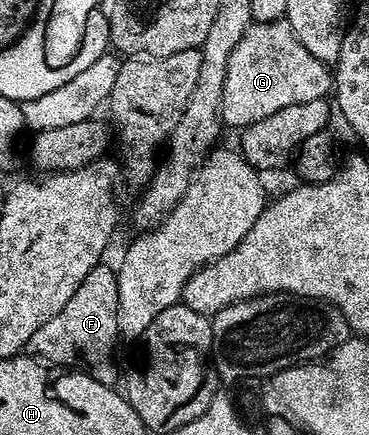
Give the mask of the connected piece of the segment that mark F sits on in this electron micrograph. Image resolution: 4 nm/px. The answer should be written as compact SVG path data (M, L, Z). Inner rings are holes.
M100 263L85 275L85 279L81 279L81 287L73 291L73 299L69 299L69 303L49 319L49 323L41 323L41 327L33 331L33 339L29 339L27 349L52 366L87 373L101 383L114 386L121 377L121 369L115 366L115 348L119 341L117 273L107 263Z

